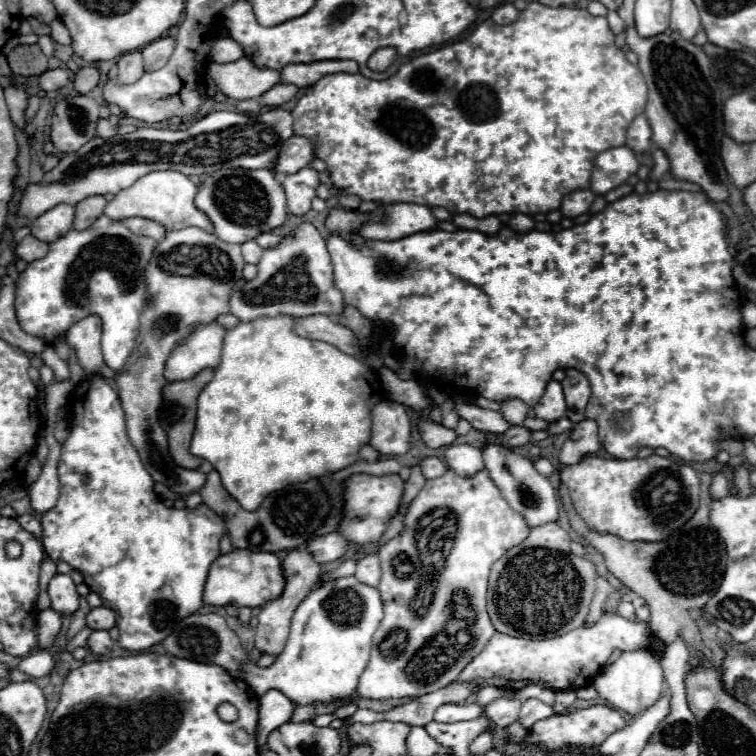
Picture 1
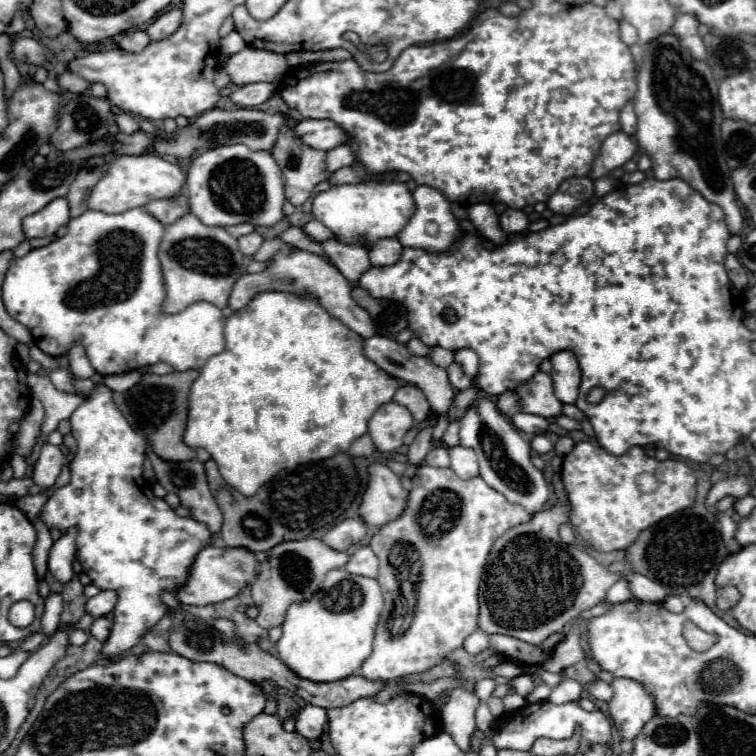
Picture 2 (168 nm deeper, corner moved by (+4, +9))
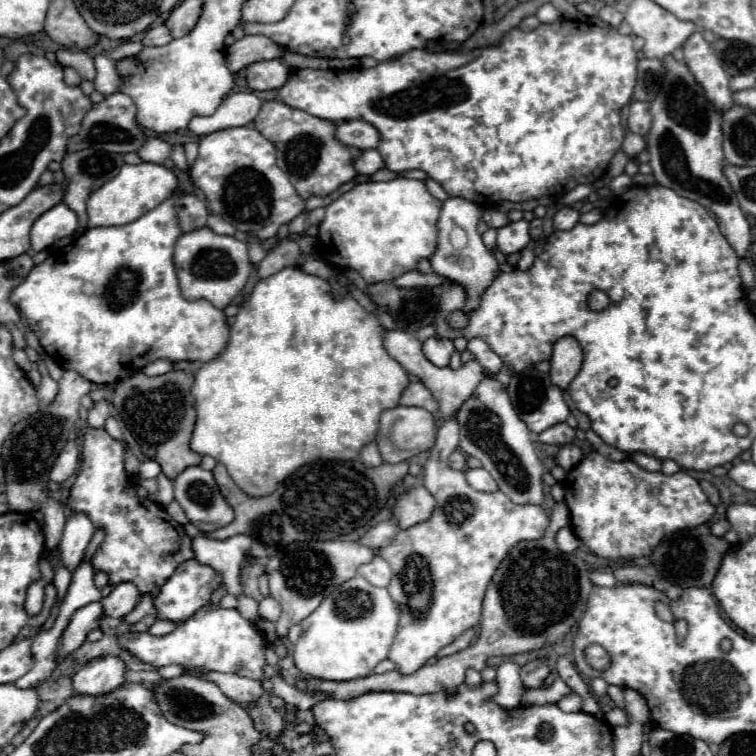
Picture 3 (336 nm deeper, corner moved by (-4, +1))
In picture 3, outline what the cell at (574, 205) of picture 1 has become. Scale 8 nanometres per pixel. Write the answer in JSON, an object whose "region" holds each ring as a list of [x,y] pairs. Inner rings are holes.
{"region":[[[563,206],[555,216],[553,216],[553,226],[555,230],[571,230],[571,226],[575,226],[579,222],[579,210],[571,208],[571,206]]]}

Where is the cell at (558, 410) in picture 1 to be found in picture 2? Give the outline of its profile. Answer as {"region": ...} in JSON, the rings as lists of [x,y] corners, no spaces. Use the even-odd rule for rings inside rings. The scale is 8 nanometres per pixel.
{"region":[[[537,372],[531,380],[519,384],[515,392],[521,400],[521,412],[551,418],[559,416],[563,410],[563,404],[553,394],[551,376],[545,372]]]}

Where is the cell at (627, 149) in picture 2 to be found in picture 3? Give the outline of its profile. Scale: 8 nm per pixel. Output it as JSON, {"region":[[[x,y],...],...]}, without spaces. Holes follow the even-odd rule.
{"region":[[[627,134],[623,144],[621,144],[621,150],[629,156],[629,158],[635,158],[641,150],[645,150],[645,138],[639,136],[639,134]]]}

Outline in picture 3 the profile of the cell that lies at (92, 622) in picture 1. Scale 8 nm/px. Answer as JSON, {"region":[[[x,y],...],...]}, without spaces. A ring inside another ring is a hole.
{"region":[[[125,582],[113,588],[113,592],[101,600],[103,614],[113,616],[113,618],[123,618],[127,616],[139,602],[139,592],[133,584]]]}

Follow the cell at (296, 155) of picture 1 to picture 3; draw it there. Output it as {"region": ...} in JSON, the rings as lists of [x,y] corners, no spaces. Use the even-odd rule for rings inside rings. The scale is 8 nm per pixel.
{"region":[[[351,120],[351,122],[341,122],[337,126],[337,134],[335,138],[351,148],[357,150],[369,150],[369,148],[377,148],[379,144],[379,134],[377,130],[363,122],[363,120]]]}

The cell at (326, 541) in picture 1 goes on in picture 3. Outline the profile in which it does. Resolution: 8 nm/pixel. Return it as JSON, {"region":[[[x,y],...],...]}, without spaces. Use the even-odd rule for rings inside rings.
{"region":[[[385,520],[385,522],[379,522],[377,526],[373,526],[371,530],[367,530],[367,534],[363,534],[357,542],[371,548],[371,550],[379,550],[383,546],[387,546],[395,534],[397,534],[397,522],[395,520]]]}

